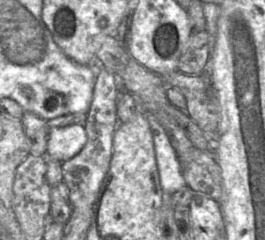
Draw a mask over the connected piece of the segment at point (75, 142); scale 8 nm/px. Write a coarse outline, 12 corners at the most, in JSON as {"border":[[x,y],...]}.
{"border":[[82,125],[48,132],[46,157],[64,162],[87,141]]}

